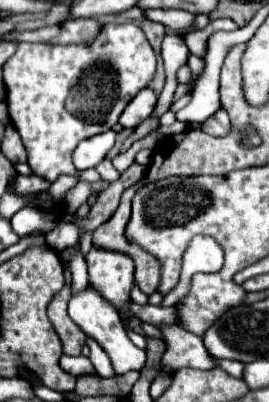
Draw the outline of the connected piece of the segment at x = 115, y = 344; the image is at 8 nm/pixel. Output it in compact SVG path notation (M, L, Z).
M87 287L83 293L71 297L69 317L85 331L85 335L93 337L103 347L103 351L109 355L117 375L123 375L133 369L139 371L145 365L145 351L133 345L133 341L127 337L121 317L117 317L117 311L113 311L113 307L109 307L109 303L105 303L105 299L101 299L101 295L97 295L97 291L93 291L93 287Z

